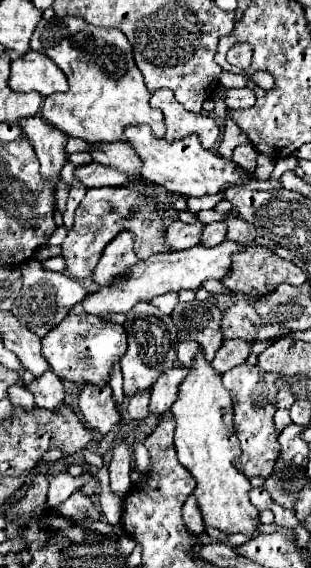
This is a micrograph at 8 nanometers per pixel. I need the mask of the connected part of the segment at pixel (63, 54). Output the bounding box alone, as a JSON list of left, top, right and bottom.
[31,18,165,144]

